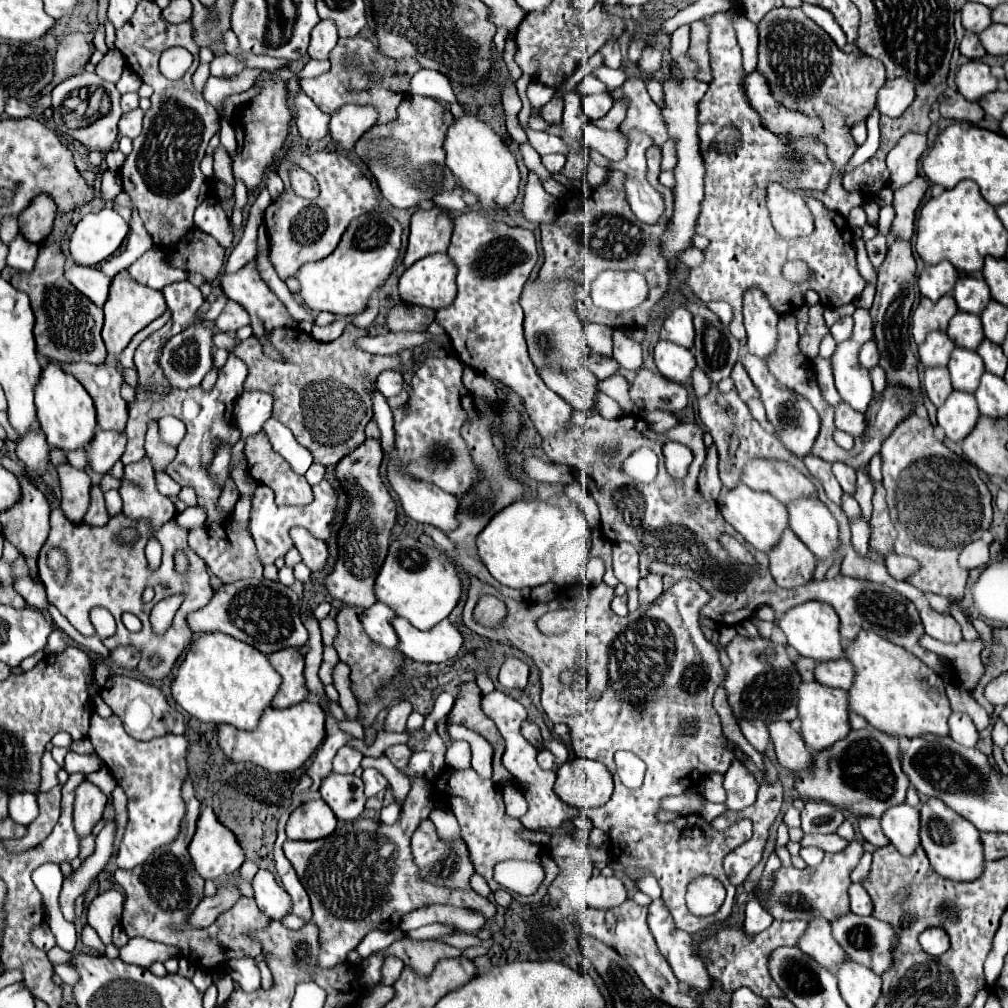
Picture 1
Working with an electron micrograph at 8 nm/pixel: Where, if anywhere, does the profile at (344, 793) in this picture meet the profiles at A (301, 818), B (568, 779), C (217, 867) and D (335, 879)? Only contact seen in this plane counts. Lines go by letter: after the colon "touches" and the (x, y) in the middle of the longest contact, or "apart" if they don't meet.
A: touches (329, 807)
B: apart
C: apart
D: touches (350, 820)

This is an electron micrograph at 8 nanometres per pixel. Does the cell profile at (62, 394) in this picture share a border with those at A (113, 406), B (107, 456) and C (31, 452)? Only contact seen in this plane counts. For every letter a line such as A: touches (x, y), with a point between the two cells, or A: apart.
A: touches (83, 388)
B: touches (93, 438)
C: touches (44, 437)

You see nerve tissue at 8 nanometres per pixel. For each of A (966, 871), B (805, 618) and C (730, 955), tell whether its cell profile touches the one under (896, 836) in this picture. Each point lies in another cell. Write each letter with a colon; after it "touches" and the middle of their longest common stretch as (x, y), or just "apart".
A: touches (920, 826)
B: apart
C: apart

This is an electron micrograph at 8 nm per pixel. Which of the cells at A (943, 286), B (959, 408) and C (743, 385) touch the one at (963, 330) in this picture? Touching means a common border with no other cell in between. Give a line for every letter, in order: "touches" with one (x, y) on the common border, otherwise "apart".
A: apart
B: apart
C: apart

